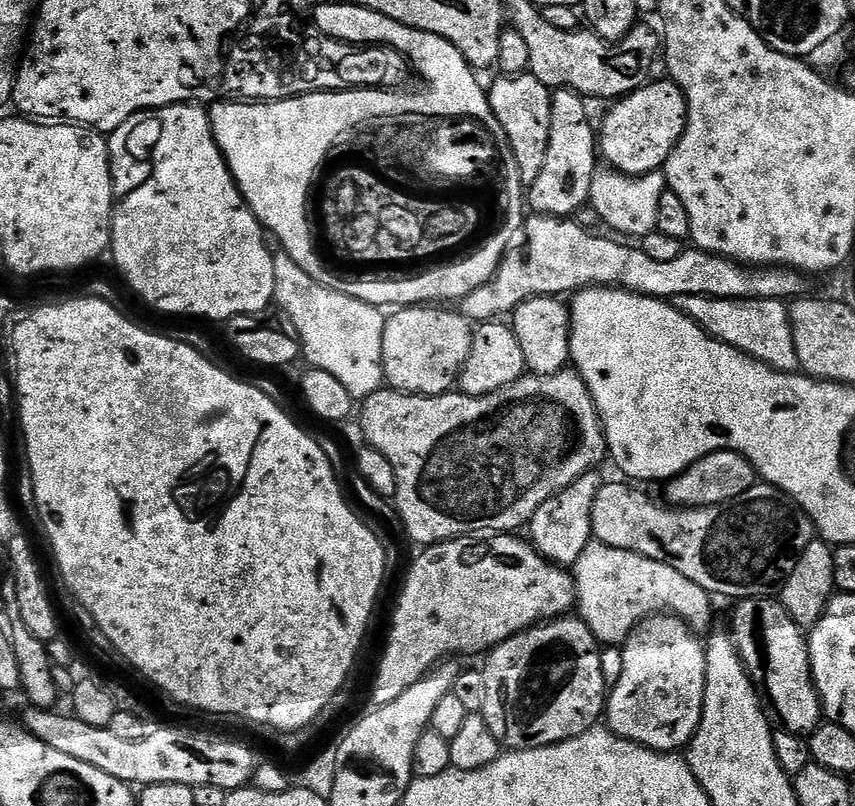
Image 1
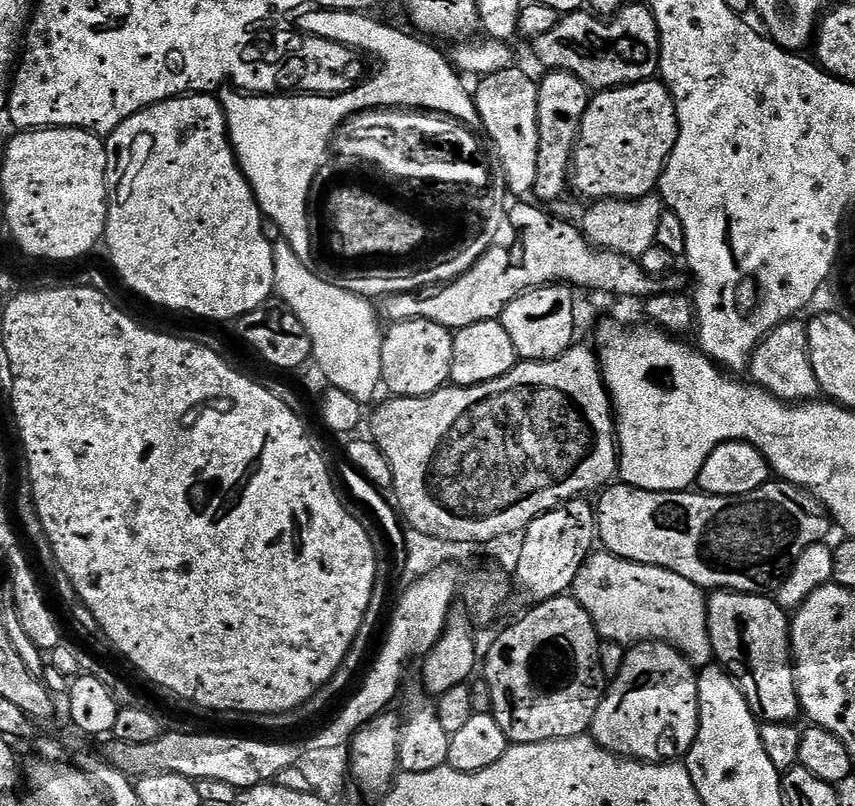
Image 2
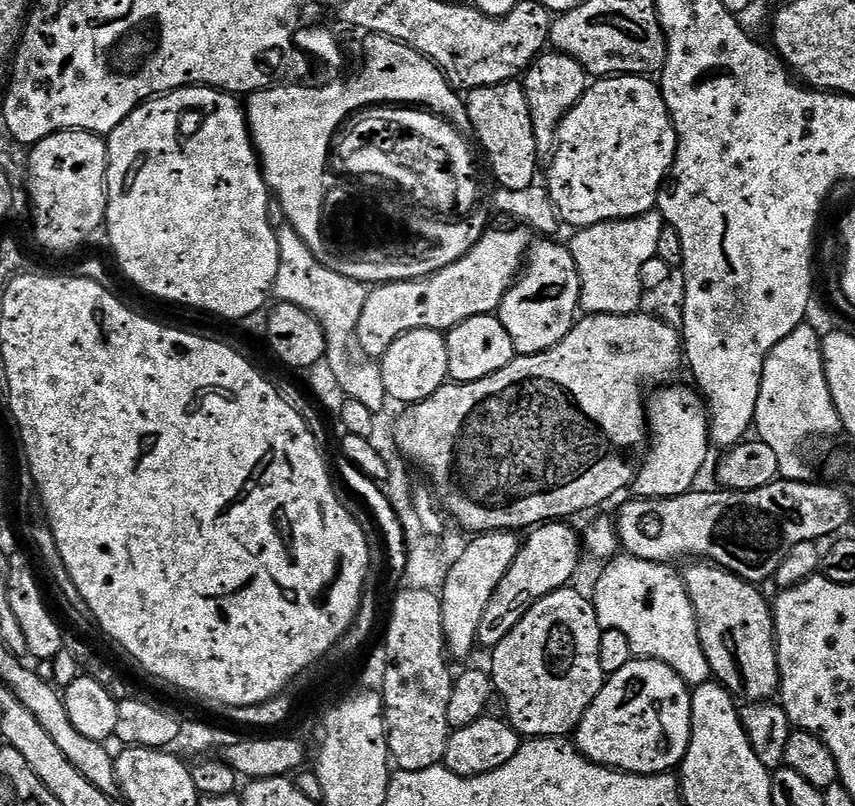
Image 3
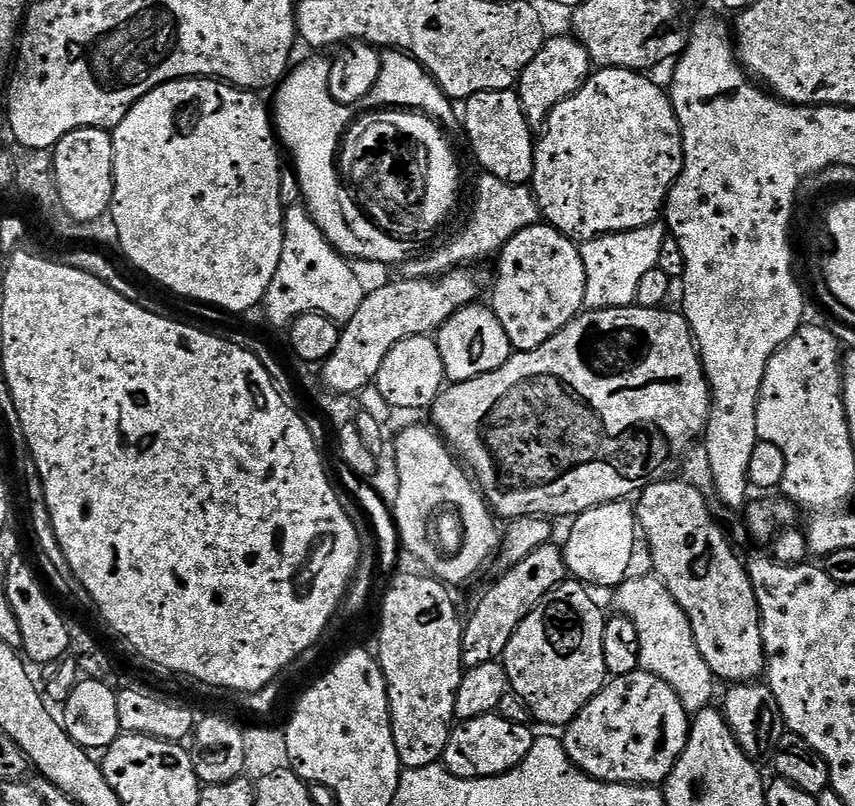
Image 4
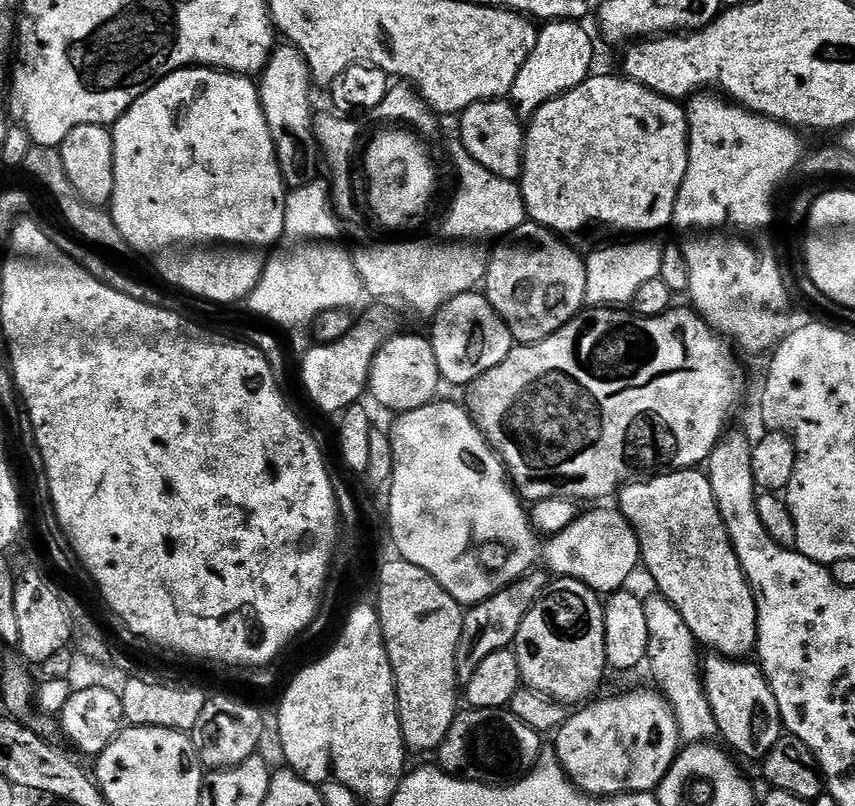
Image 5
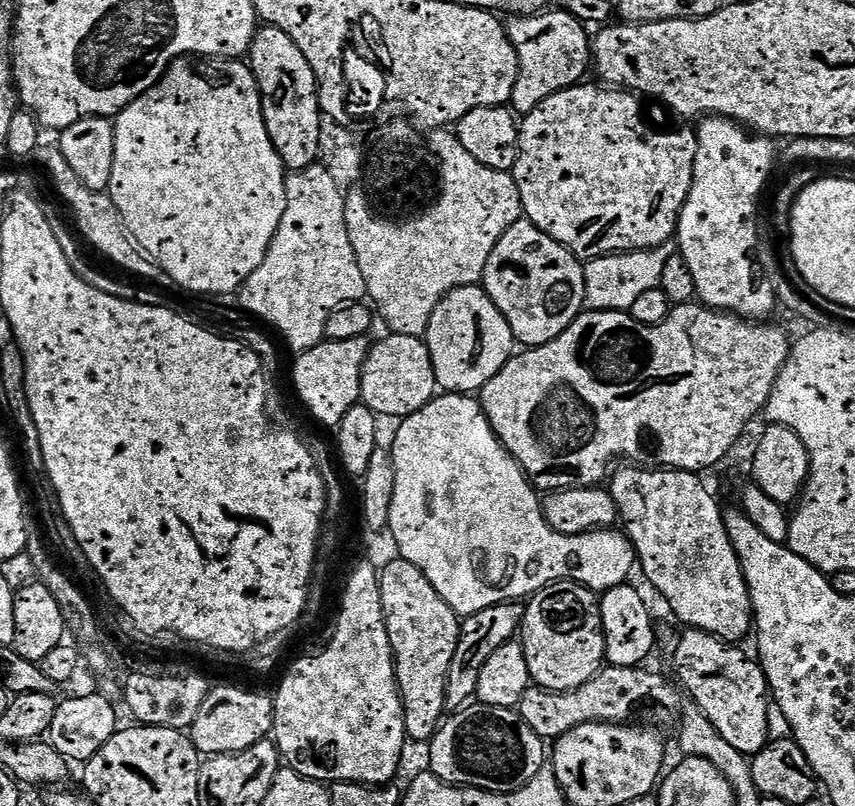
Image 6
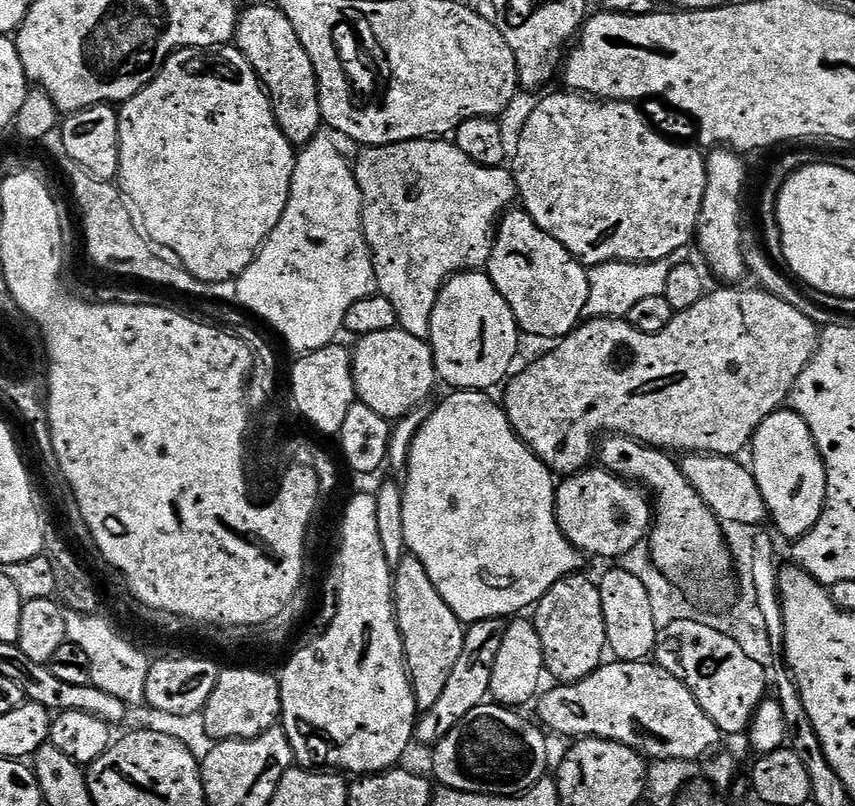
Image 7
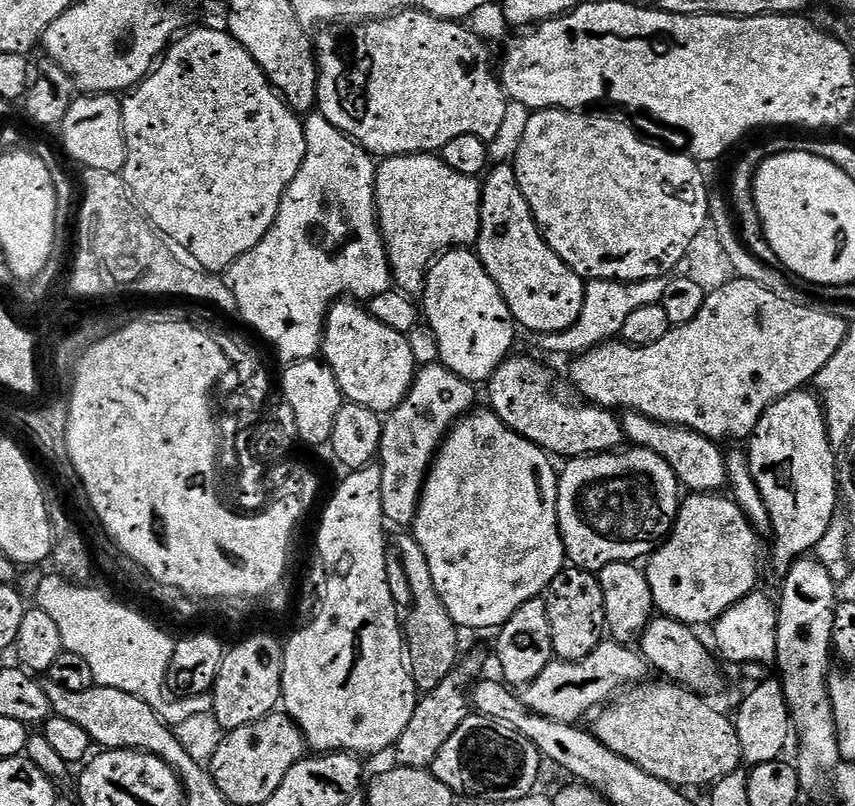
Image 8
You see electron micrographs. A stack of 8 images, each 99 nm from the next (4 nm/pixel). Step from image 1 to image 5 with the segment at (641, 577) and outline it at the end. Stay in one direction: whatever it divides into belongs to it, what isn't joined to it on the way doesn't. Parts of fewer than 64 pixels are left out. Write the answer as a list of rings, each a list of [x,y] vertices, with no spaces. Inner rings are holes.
[[[652,594],[644,600],[644,610],[648,631],[646,668],[652,671],[657,684],[655,687],[674,710],[681,741],[685,745],[711,741],[717,735],[716,719],[704,692],[702,664],[699,659],[696,661],[698,645],[690,626],[686,626],[682,614],[674,610],[672,603],[659,594]]]

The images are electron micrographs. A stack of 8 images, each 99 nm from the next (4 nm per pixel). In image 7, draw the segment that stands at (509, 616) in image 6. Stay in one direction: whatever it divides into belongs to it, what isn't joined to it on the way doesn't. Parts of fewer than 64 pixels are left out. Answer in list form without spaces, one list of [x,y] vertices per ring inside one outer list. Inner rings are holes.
[[[503,619],[483,620],[477,624],[467,625],[464,641],[462,642],[462,655],[454,670],[450,670],[450,678],[446,687],[442,689],[442,695],[434,706],[430,706],[428,712],[420,712],[416,721],[415,743],[429,744],[435,746],[440,743],[470,710],[474,710],[479,704],[485,703],[490,696],[490,674],[494,670],[494,658],[498,654],[498,646],[502,646],[504,629],[506,627]]]

